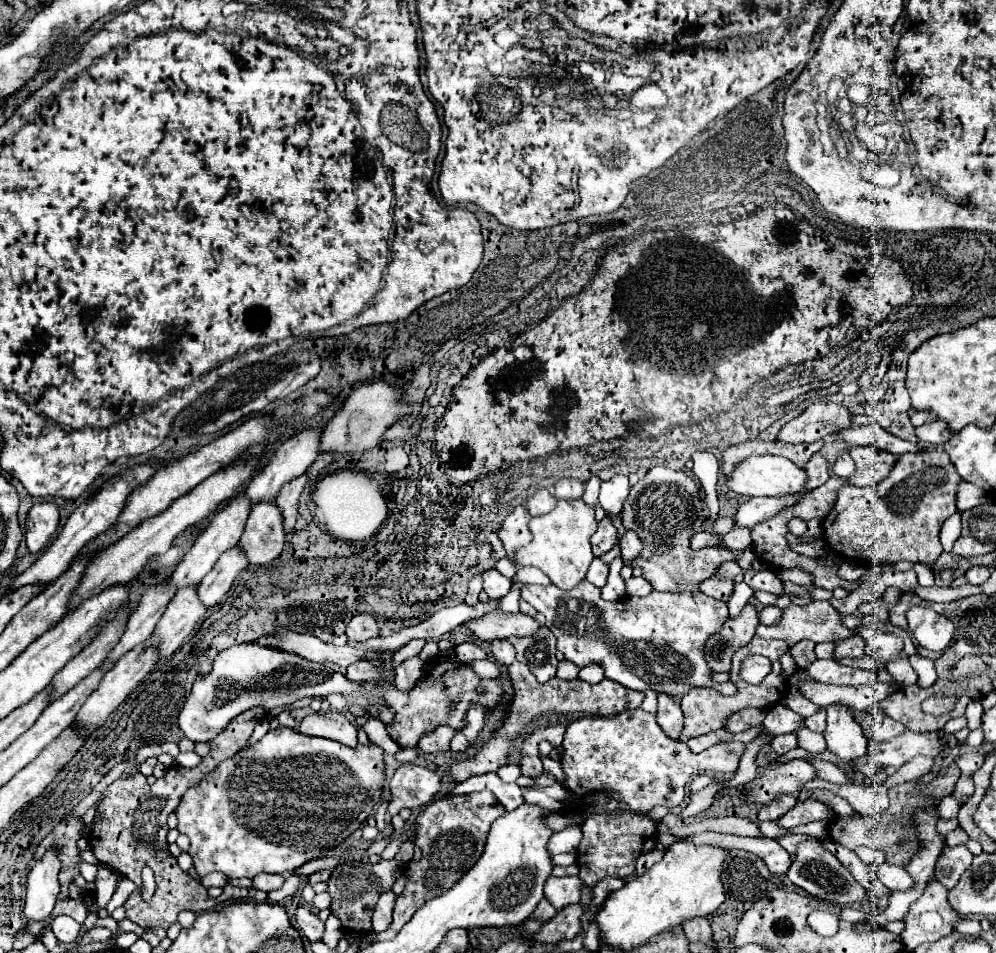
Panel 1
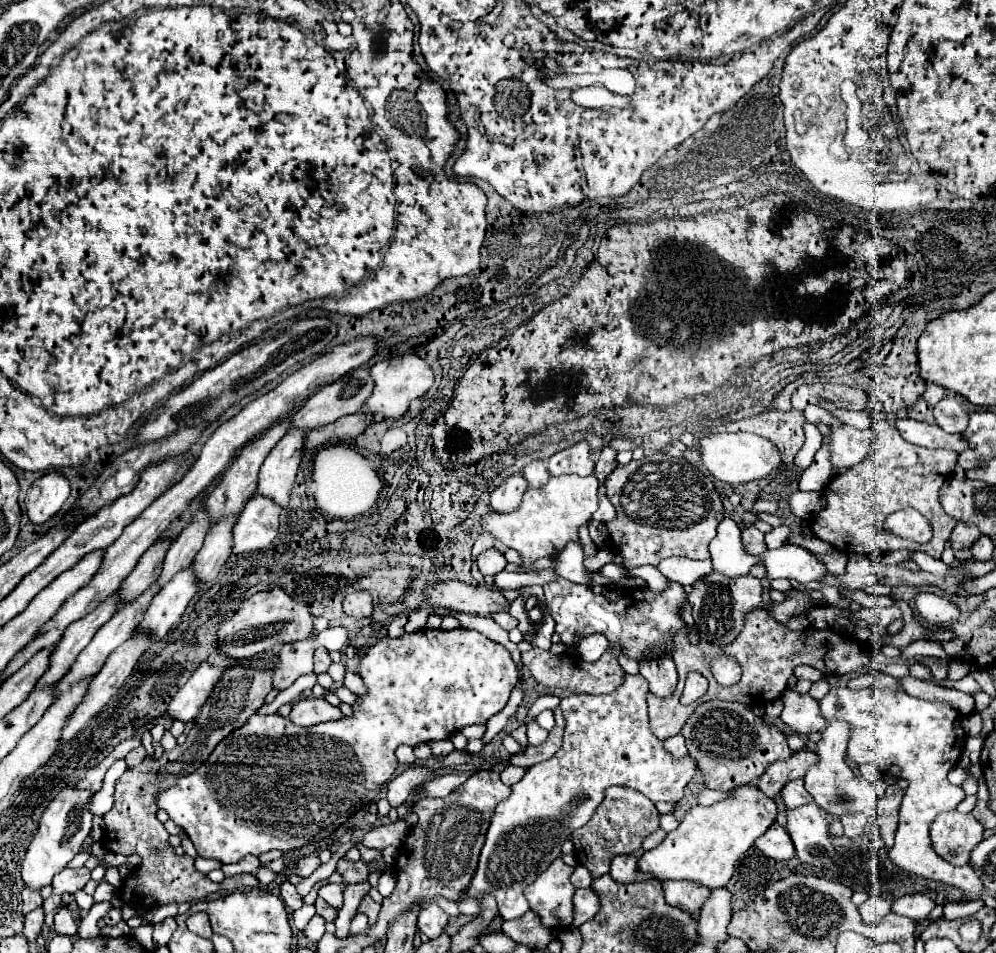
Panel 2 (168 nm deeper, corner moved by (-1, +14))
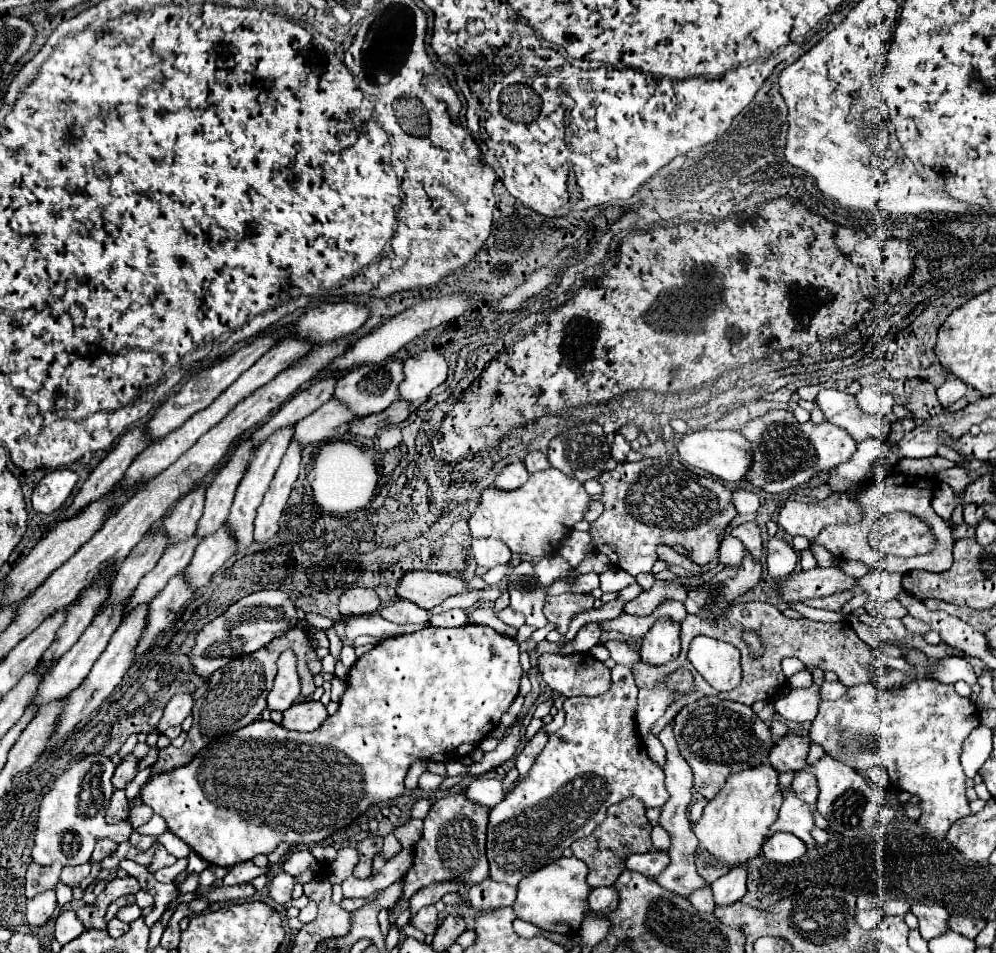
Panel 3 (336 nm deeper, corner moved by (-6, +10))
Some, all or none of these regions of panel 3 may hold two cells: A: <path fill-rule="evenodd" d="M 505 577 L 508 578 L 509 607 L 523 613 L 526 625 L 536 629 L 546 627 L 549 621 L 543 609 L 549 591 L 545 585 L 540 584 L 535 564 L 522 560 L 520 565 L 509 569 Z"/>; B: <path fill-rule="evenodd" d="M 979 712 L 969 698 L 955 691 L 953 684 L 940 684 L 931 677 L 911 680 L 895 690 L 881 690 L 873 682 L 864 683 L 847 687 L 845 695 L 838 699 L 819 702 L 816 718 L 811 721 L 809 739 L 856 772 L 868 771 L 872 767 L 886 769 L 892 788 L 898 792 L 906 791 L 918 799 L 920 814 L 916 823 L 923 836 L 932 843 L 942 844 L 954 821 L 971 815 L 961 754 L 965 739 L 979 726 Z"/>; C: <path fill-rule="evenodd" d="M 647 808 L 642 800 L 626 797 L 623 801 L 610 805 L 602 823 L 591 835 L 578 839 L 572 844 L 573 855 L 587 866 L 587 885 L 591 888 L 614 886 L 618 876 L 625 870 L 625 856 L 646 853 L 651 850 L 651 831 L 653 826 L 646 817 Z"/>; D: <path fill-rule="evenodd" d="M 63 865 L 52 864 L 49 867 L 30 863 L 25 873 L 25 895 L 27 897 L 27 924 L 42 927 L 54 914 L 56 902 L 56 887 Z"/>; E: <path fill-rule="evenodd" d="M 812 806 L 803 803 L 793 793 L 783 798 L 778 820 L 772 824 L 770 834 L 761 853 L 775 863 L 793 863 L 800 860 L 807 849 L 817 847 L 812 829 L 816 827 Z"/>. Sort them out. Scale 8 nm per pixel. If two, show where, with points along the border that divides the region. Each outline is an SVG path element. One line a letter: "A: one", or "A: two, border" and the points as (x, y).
A: one
B: one
C: one
D: two, border (54, 892), (46, 890), (27, 898)
E: two, border (769, 836), (776, 831), (792, 832), (807, 848)

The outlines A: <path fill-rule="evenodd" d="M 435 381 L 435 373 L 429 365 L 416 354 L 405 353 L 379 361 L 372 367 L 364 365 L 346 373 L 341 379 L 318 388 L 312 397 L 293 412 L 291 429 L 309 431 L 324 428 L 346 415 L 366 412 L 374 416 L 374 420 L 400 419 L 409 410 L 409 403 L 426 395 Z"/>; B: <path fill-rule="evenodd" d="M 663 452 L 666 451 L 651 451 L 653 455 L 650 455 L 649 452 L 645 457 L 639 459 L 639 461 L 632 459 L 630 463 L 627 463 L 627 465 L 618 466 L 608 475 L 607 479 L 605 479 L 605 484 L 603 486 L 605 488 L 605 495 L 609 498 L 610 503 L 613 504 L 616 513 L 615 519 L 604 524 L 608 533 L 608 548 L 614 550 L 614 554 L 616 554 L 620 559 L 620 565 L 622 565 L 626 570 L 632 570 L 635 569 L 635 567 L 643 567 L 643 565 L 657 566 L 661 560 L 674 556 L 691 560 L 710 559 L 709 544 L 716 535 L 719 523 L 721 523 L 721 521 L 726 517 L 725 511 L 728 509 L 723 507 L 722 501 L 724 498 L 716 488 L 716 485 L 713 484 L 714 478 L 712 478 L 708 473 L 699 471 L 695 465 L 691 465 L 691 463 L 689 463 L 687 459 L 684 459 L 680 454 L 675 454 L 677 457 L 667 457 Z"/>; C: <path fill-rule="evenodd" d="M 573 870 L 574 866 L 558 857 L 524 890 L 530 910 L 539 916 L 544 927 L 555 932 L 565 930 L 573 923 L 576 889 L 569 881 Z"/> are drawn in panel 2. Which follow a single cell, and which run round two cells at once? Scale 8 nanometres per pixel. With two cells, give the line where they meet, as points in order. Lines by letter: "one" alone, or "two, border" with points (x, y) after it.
A: two, border (370, 368), (369, 375), (373, 380), (373, 387), (371, 394), (363, 405), (363, 410)
B: one
C: one

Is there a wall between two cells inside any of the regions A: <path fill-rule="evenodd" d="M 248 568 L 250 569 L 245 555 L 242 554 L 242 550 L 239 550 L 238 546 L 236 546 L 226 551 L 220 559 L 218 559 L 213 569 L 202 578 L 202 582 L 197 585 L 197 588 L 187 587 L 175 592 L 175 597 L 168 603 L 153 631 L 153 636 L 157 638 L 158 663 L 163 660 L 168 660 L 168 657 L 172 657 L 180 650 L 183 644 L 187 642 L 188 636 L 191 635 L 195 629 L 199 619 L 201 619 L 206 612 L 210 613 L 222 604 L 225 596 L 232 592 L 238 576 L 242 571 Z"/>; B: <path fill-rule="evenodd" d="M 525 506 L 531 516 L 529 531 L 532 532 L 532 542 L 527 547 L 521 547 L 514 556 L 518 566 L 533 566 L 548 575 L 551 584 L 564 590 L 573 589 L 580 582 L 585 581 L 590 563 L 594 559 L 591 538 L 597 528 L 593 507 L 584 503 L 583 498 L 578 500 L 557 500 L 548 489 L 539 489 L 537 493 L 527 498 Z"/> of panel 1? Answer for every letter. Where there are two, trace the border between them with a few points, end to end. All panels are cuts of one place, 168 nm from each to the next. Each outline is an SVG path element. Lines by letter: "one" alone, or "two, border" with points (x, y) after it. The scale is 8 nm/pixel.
A: two, border (197, 588), (197, 598), (207, 611)
B: two, border (558, 500), (555, 506), (546, 514), (531, 517)

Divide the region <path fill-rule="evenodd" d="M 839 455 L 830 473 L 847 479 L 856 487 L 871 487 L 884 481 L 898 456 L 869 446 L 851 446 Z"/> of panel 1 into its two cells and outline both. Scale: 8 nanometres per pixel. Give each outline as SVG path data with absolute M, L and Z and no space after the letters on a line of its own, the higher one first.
M851 446L849 455L856 465L856 472L847 478L856 487L871 487L884 481L892 471L898 456L869 446Z
M847 451L839 455L836 464L830 469L831 474L844 479L851 477L853 472L856 472L856 465L855 462L853 462L852 456L849 455Z

